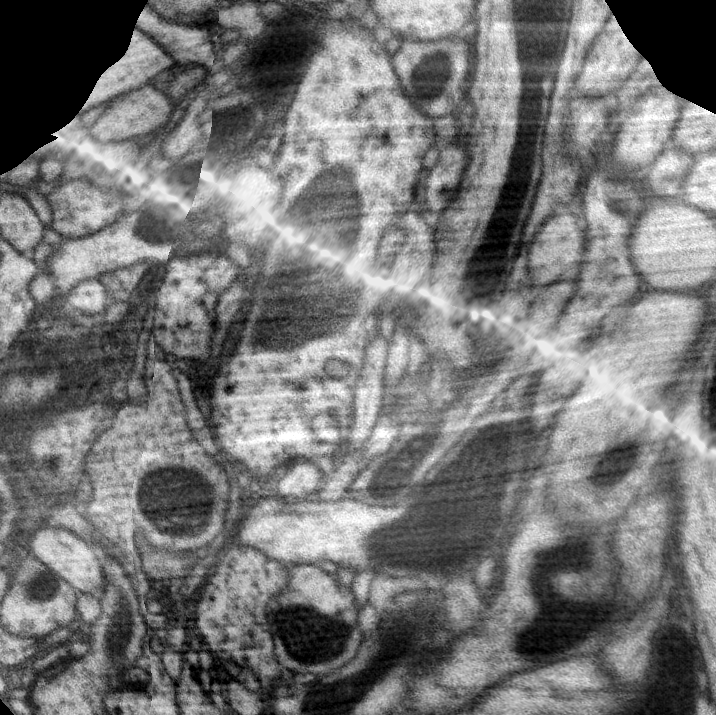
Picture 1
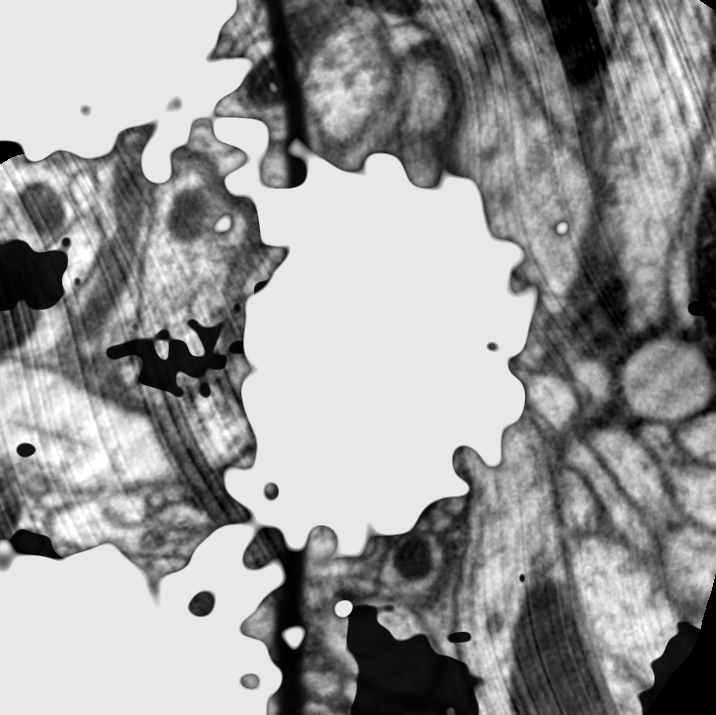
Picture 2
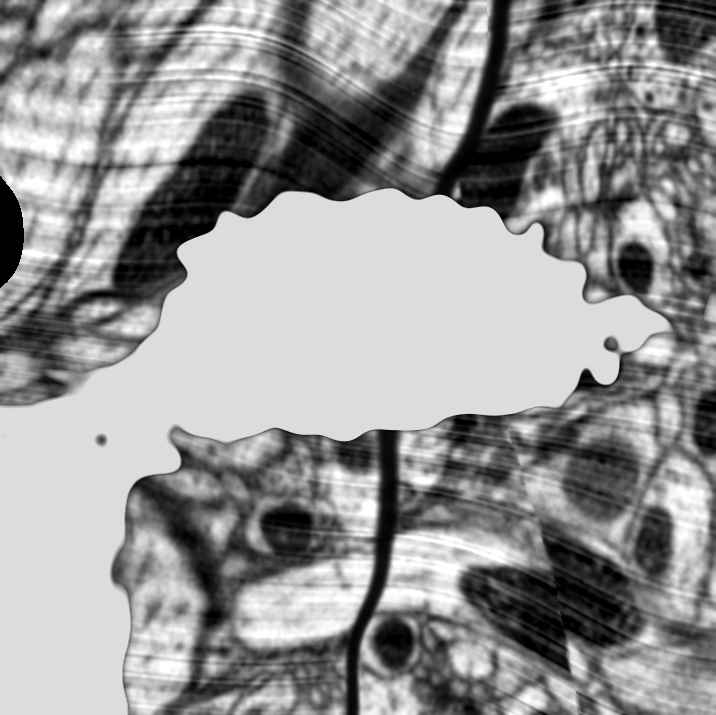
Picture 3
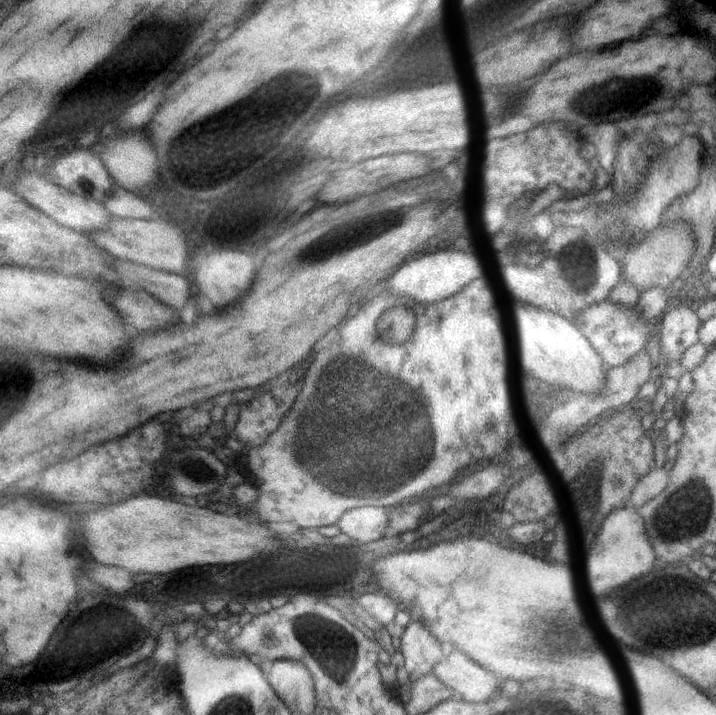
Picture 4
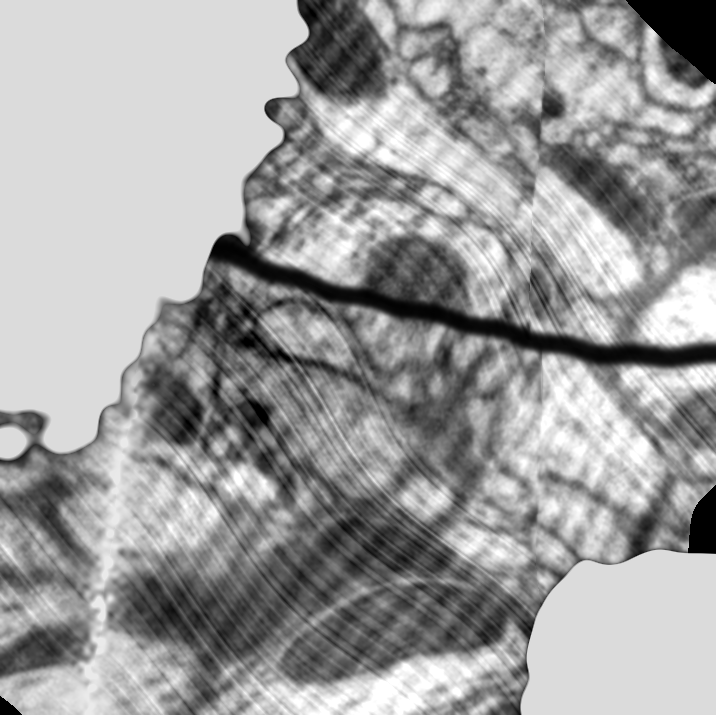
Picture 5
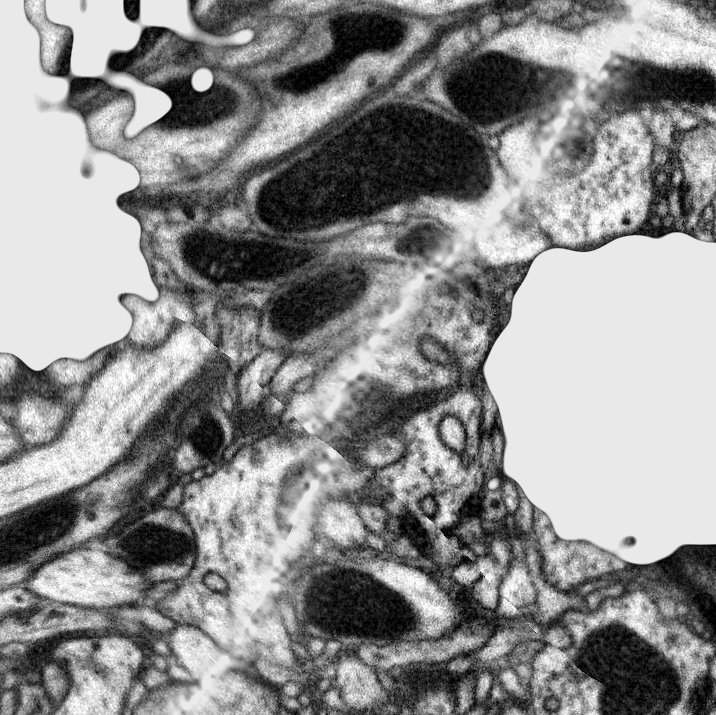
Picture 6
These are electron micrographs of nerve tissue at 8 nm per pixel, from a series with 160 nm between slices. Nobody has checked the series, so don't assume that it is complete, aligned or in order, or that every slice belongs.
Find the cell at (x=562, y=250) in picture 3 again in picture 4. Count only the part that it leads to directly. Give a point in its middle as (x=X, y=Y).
(x=663, y=257)

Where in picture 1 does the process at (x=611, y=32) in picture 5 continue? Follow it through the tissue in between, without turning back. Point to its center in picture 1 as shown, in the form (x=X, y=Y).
(x=135, y=115)

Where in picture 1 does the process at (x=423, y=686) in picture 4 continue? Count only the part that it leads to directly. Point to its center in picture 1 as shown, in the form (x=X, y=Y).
(x=18, y=223)

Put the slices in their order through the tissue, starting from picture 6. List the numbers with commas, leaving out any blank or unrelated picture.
6, 1, 2, 4, 5, 3

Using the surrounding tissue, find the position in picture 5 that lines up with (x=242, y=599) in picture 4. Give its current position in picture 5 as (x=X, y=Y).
(x=604, y=166)

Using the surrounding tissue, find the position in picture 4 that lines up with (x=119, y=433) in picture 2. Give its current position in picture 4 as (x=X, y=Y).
(x=503, y=583)

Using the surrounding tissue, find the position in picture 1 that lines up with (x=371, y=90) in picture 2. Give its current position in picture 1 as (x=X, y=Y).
(x=406, y=576)

